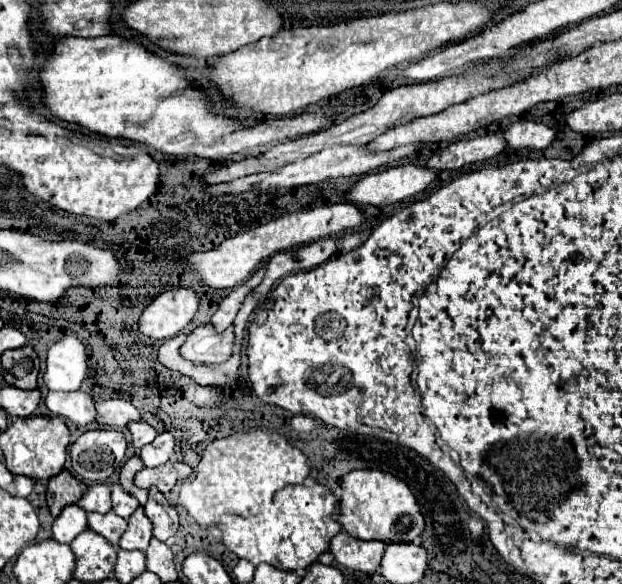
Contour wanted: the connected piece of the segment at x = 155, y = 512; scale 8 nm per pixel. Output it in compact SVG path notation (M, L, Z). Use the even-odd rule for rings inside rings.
M151 487L149 489L149 501L145 503L145 515L151 519L153 523L153 535L159 541L165 541L167 537L175 535L179 529L179 517L177 511L169 505L169 501L165 499L165 495Z

